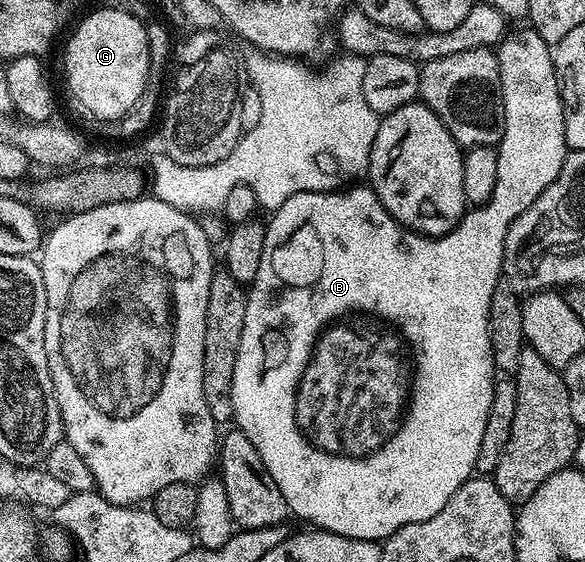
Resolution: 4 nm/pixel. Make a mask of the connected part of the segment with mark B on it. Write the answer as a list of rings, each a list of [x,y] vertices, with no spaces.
[[[525,26],[522,32],[510,31],[505,39],[496,45],[495,51],[499,74],[501,75],[501,101],[505,111],[505,129],[501,135],[501,143],[496,145],[497,157],[499,158],[499,178],[495,178],[495,190],[492,198],[486,204],[470,207],[462,216],[460,222],[447,234],[424,236],[422,232],[413,232],[410,228],[404,228],[386,210],[381,199],[374,194],[372,187],[369,186],[364,186],[365,188],[349,186],[344,190],[332,192],[300,192],[291,198],[287,198],[287,202],[283,202],[283,206],[276,208],[270,215],[273,217],[267,220],[265,241],[263,242],[263,262],[259,262],[259,274],[255,274],[252,284],[248,285],[245,297],[247,318],[243,318],[243,338],[239,342],[239,358],[235,358],[235,374],[233,375],[233,420],[240,432],[247,434],[247,438],[251,438],[251,446],[255,446],[255,450],[259,450],[259,458],[263,458],[263,466],[267,466],[267,474],[271,474],[271,478],[275,478],[275,486],[279,486],[290,513],[294,517],[297,515],[301,520],[310,520],[313,523],[310,525],[314,529],[334,532],[340,536],[355,538],[356,540],[384,542],[389,539],[391,534],[395,534],[411,522],[427,522],[427,518],[435,518],[435,514],[439,514],[439,510],[443,510],[443,506],[447,506],[447,502],[451,502],[451,494],[455,494],[455,490],[459,490],[459,486],[463,486],[474,475],[479,458],[479,442],[483,442],[483,426],[487,426],[487,414],[491,410],[491,398],[493,397],[495,369],[493,355],[491,354],[491,338],[489,337],[489,307],[491,306],[491,294],[495,294],[495,286],[503,278],[501,267],[503,266],[503,250],[505,249],[507,230],[511,226],[511,222],[515,222],[515,218],[519,218],[519,214],[523,214],[523,210],[527,210],[527,206],[531,206],[531,202],[535,202],[535,198],[539,198],[539,194],[543,194],[543,190],[547,190],[547,186],[551,186],[551,182],[555,182],[567,155],[563,102],[555,78],[551,45],[543,42],[543,38],[539,38],[539,34],[533,31],[532,27]]]

